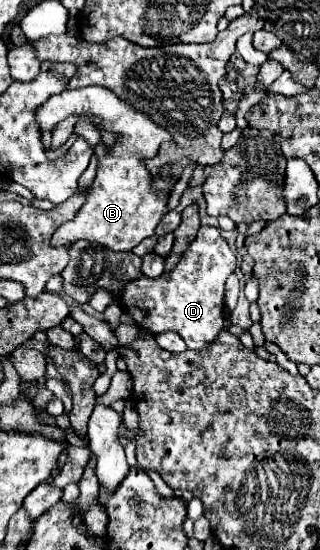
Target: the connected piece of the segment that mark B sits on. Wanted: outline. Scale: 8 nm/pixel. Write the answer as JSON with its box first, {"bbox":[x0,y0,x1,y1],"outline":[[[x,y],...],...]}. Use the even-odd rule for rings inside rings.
{"bbox":[37,88,171,250],"outline":[[[81,88],[81,90],[63,90],[61,94],[51,96],[39,110],[37,110],[37,124],[41,130],[53,130],[53,126],[69,118],[73,114],[91,114],[99,116],[105,130],[111,130],[117,134],[117,142],[111,150],[105,150],[105,146],[97,144],[97,156],[99,156],[99,170],[97,178],[87,192],[85,204],[77,212],[77,216],[59,226],[51,238],[51,246],[65,246],[75,240],[87,240],[97,242],[101,246],[107,246],[109,250],[131,250],[141,240],[155,234],[155,226],[159,220],[167,214],[167,198],[171,190],[155,192],[151,188],[151,176],[143,162],[147,158],[153,158],[161,146],[161,142],[171,140],[171,134],[167,130],[159,128],[155,122],[151,122],[143,112],[137,112],[127,102],[117,98],[107,88]]]}

